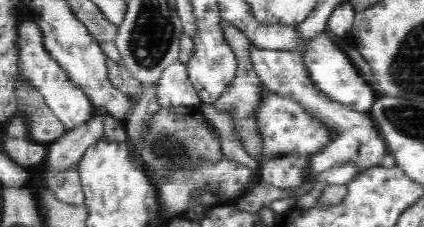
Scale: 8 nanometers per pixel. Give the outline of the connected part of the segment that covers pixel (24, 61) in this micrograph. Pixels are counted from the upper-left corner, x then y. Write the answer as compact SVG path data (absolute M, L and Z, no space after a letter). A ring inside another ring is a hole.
M35 20L21 22L17 29L19 34L19 62L17 65L19 79L27 81L29 85L37 88L38 93L43 95L47 106L67 130L84 125L94 112L94 105L86 97L87 93L78 89L78 85L74 85L74 82L70 82L70 78L67 77L62 66L54 61L50 54L46 53L42 41L43 34Z

